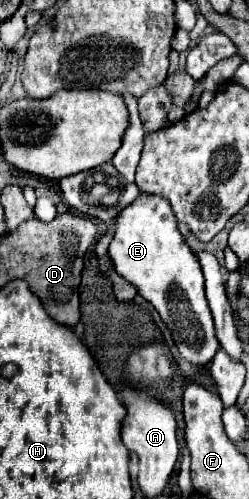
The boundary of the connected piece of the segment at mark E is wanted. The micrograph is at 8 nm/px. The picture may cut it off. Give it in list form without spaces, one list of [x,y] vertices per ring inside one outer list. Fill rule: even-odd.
[[[140,192],[140,196],[114,218],[114,238],[108,246],[108,256],[116,266],[116,272],[136,286],[138,294],[158,310],[176,340],[180,356],[192,364],[208,364],[220,344],[204,296],[204,276],[196,254],[178,230],[168,200]]]

